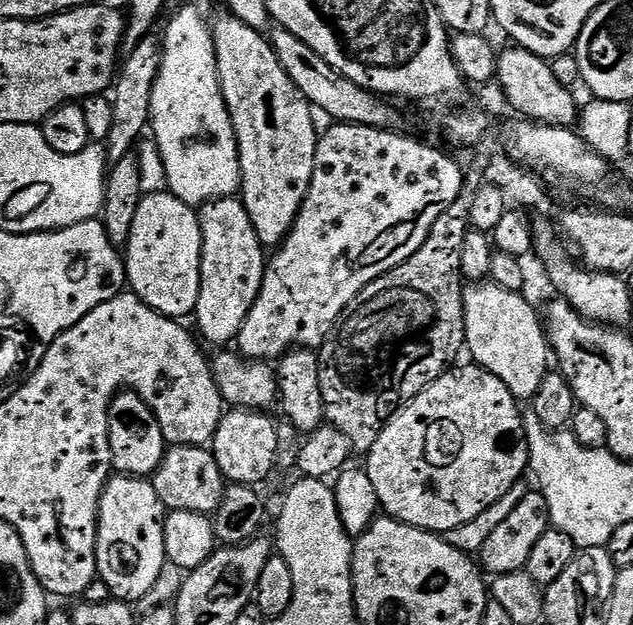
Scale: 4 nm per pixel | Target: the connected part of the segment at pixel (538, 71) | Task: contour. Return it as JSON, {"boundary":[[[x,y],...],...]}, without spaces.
{"boundary":[[[511,45],[508,51],[500,50],[498,57],[499,64],[495,70],[497,84],[503,90],[508,105],[513,110],[520,111],[524,120],[549,127],[571,129],[576,126],[581,114],[580,104],[575,104],[574,93],[555,76],[555,71],[551,68],[554,66],[548,60],[518,45]]]}

